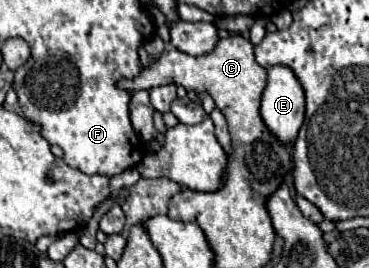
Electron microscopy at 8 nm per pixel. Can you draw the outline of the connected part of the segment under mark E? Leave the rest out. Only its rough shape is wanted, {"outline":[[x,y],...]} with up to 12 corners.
{"outline":[[286,66],[268,68],[262,122],[290,144],[304,122],[304,92]]}

